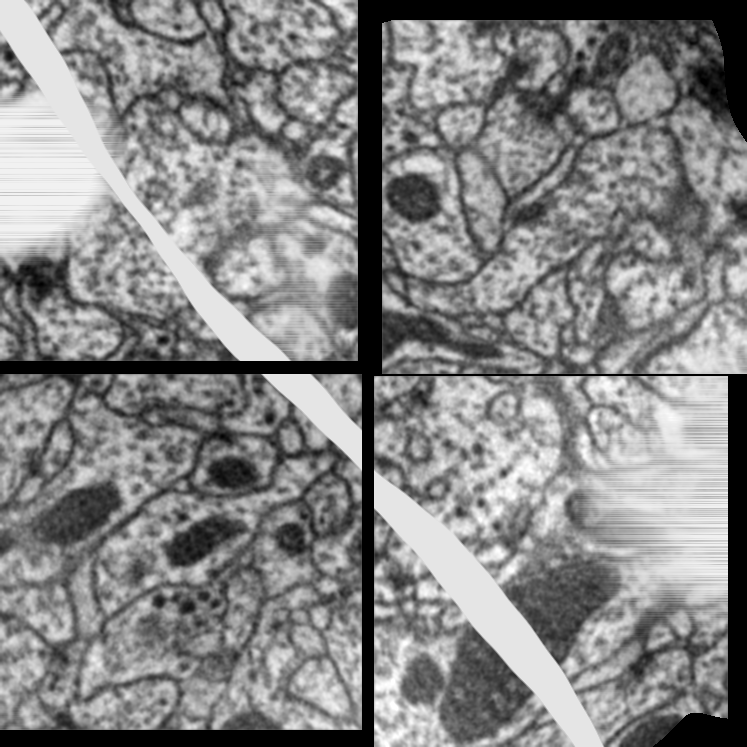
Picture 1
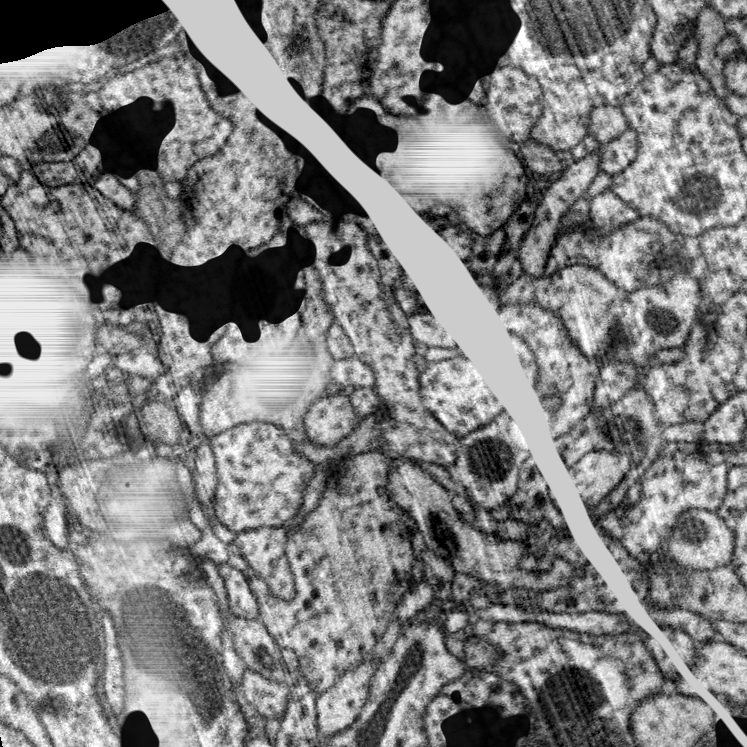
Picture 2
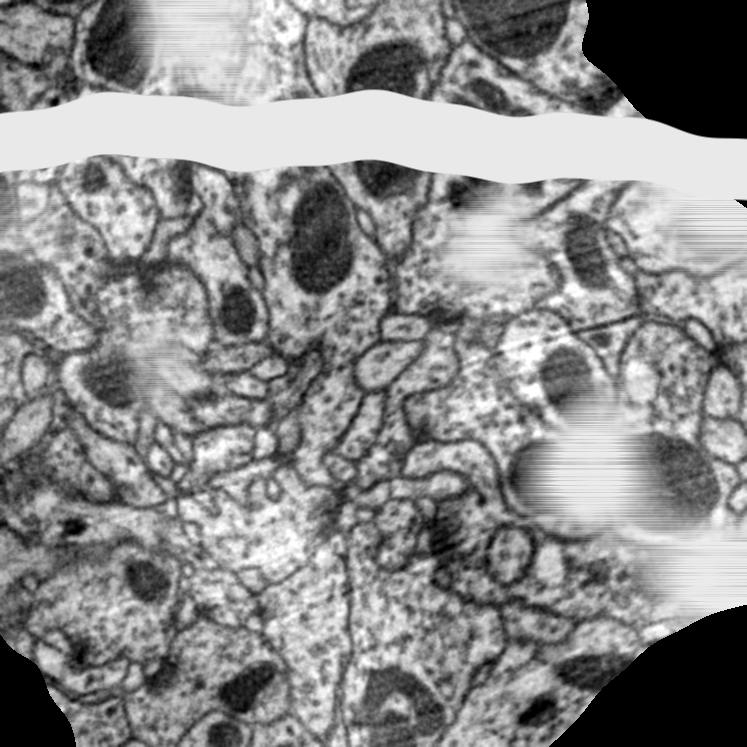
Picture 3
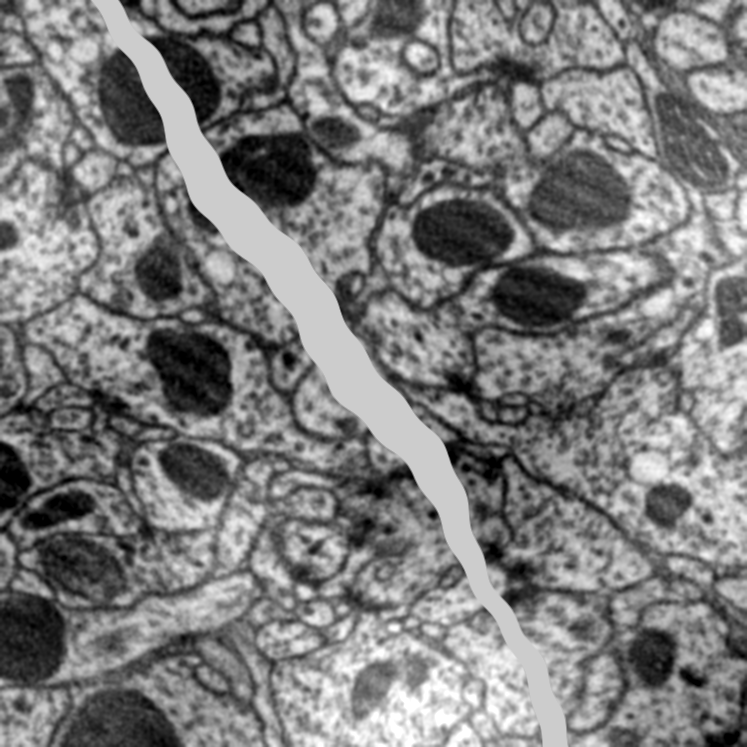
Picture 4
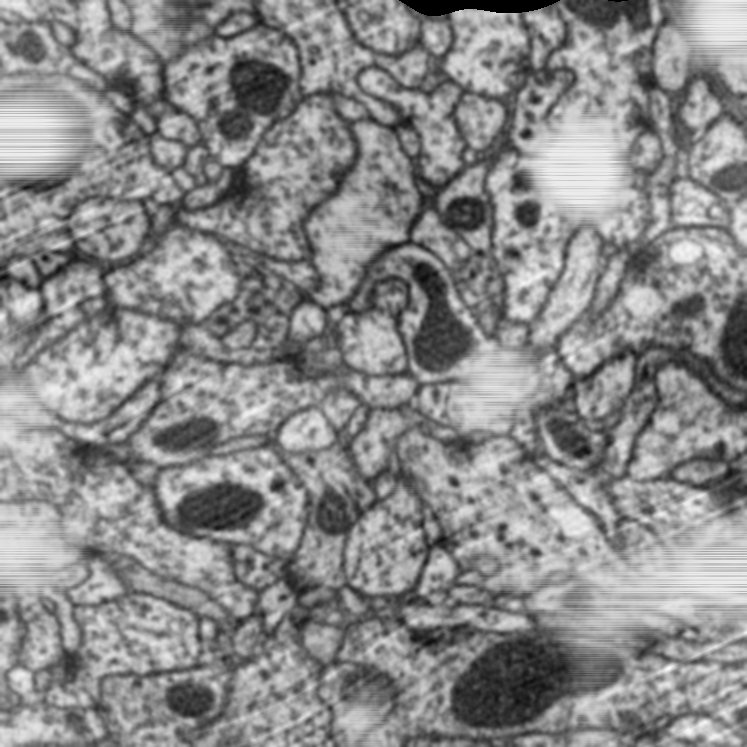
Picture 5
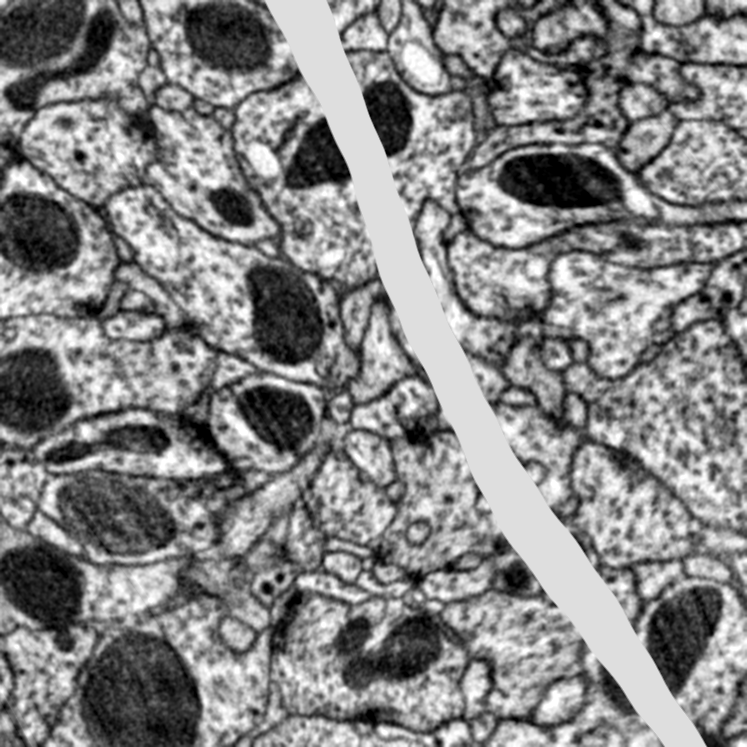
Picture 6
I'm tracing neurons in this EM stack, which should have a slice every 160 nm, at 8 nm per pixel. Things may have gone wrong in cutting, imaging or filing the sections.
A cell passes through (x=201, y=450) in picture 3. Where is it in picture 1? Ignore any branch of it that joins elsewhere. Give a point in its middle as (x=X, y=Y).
(x=330, y=499)

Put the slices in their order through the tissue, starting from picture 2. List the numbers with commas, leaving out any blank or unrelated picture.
2, 5, 1, 6, 4, 3

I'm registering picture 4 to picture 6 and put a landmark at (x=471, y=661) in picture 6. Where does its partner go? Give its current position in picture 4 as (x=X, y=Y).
(x=474, y=673)

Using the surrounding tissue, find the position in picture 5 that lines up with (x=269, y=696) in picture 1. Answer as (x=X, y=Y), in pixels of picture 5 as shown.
(x=271, y=695)

